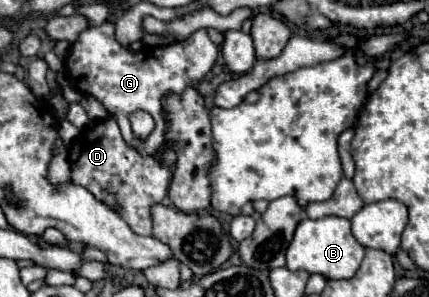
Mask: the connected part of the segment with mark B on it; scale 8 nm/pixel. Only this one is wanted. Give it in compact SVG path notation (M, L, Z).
M324 217L324 219L302 219L296 227L294 239L286 249L286 267L290 271L304 269L318 273L326 279L352 279L364 259L364 247L354 239L348 219Z

